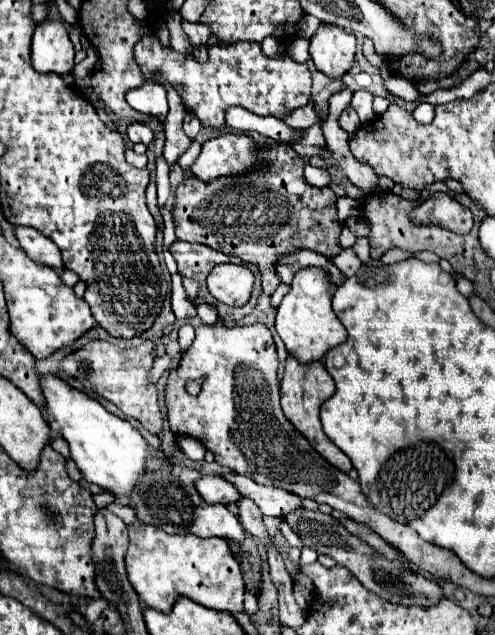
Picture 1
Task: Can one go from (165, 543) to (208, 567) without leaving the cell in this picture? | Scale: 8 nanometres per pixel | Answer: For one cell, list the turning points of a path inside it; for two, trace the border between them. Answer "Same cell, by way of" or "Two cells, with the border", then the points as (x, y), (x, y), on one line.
Same cell, by way of (200, 563)

